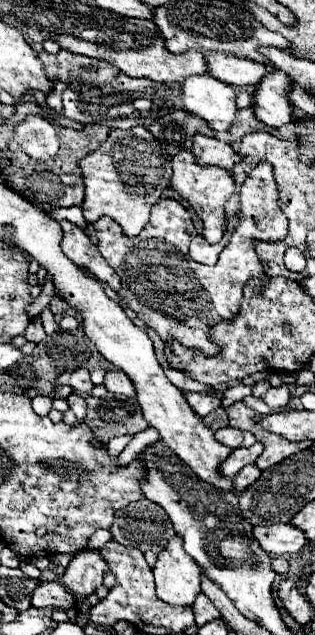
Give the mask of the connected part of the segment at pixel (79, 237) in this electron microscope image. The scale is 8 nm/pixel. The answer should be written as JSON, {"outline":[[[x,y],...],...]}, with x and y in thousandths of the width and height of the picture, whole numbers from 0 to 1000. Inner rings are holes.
{"outline":[[[200,346],[187,353],[200,359],[200,381],[194,381],[200,400],[213,400],[213,406],[232,409],[238,416],[289,425],[314,441],[327,441],[365,460],[378,460],[384,444],[378,444],[371,428],[352,419],[340,419],[340,413],[321,406],[314,394],[289,384],[283,372],[257,359],[244,359],[238,353],[225,353],[213,346]]]}

